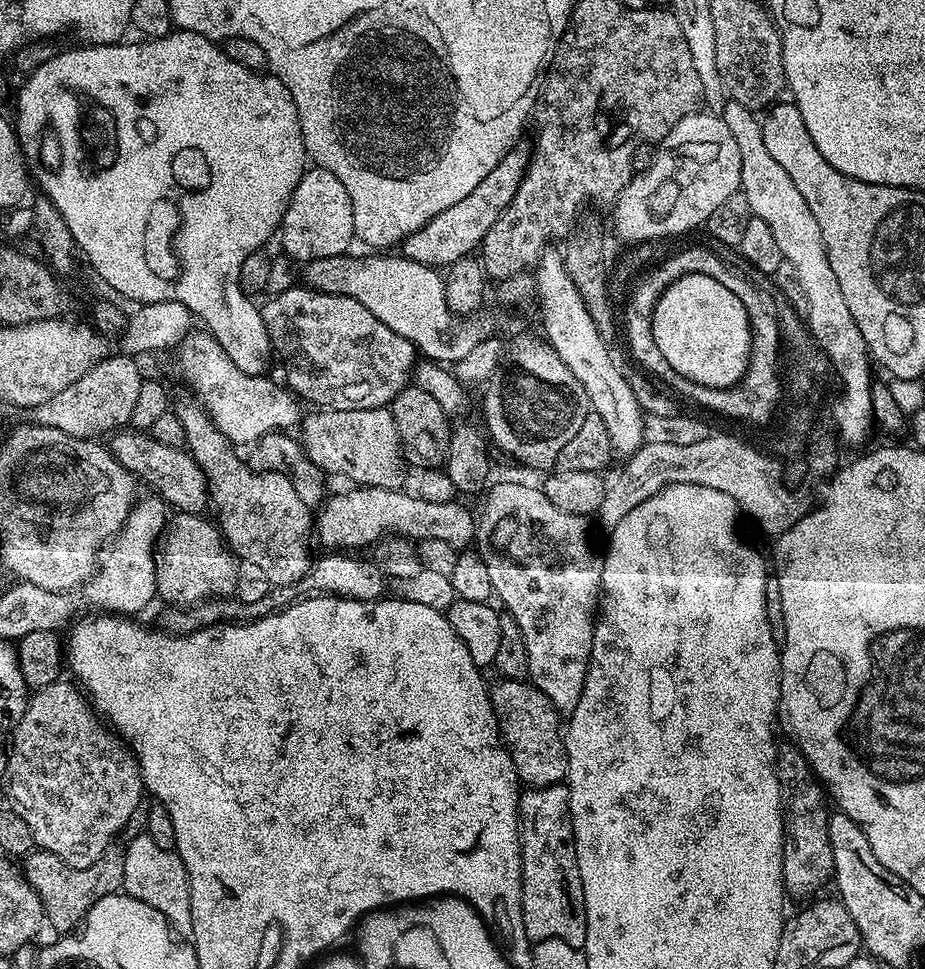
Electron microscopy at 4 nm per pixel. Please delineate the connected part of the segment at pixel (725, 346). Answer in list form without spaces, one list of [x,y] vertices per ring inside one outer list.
[[[706,274],[679,276],[665,292],[660,293],[653,308],[652,332],[658,350],[670,366],[687,380],[707,388],[732,388],[748,375],[748,359],[752,357],[752,327],[746,314],[746,306],[738,302],[722,282],[706,278]]]

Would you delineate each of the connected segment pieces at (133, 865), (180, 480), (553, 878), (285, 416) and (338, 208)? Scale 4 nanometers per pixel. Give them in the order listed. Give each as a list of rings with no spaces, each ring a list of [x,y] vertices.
[[[146,834],[134,837],[124,848],[123,891],[129,896],[146,902],[146,906],[154,906],[158,914],[167,918],[168,927],[173,933],[191,933],[192,907],[190,906],[188,871],[175,850],[162,850],[162,846],[158,846],[154,838]]]
[[[131,426],[121,427],[111,433],[110,451],[123,468],[141,481],[153,484],[165,505],[176,507],[180,512],[189,512],[195,516],[207,513],[210,508],[210,489],[208,475],[198,466],[198,462],[184,448],[162,446],[147,431]]]
[[[563,783],[545,788],[525,787],[520,793],[520,881],[522,882],[522,922],[529,941],[558,938],[566,946],[583,949],[586,942],[586,906],[582,894],[582,874],[578,874],[578,858],[574,842],[574,826],[570,814],[570,794]]]
[[[192,330],[178,344],[180,350],[180,376],[189,384],[191,395],[200,401],[212,421],[218,426],[218,430],[222,430],[222,434],[228,438],[233,446],[251,446],[257,440],[261,440],[268,432],[278,432],[281,430],[292,430],[301,423],[302,407],[301,401],[287,387],[275,384],[274,381],[268,380],[267,375],[251,376],[242,370],[238,370],[238,366],[234,366],[234,362],[230,362],[230,354],[226,354],[226,350],[222,350],[222,346],[207,330]]]
[[[319,166],[309,167],[294,186],[292,197],[284,211],[284,217],[278,229],[278,241],[288,256],[307,262],[343,256],[356,240],[354,230],[354,206],[346,186],[330,170]]]

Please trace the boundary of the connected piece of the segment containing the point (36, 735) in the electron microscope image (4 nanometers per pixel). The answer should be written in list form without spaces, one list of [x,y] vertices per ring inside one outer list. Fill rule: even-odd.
[[[57,682],[45,688],[37,688],[31,693],[26,706],[26,714],[22,714],[22,718],[13,728],[10,737],[8,765],[6,766],[6,787],[8,787],[8,800],[12,803],[9,804],[11,811],[19,814],[22,822],[26,822],[26,826],[30,826],[30,834],[36,840],[36,848],[50,854],[58,854],[58,858],[62,862],[66,862],[75,868],[81,868],[82,866],[90,866],[94,862],[98,862],[98,858],[102,858],[104,851],[115,841],[112,839],[131,822],[132,815],[135,814],[136,807],[140,804],[140,795],[143,797],[146,789],[140,777],[140,767],[136,765],[136,758],[132,755],[129,745],[125,744],[115,731],[101,719],[96,709],[86,699],[85,693],[75,683],[64,683]],[[60,764],[66,764],[66,768],[62,768],[62,780],[52,782],[52,776],[56,778],[56,774],[58,774],[58,778],[60,778]]]

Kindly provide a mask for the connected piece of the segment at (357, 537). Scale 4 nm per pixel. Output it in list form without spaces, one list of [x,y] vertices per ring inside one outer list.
[[[352,486],[349,492],[340,492],[337,496],[329,495],[320,505],[314,516],[314,536],[319,547],[324,550],[360,550],[366,544],[380,542],[389,534],[396,538],[407,538],[413,542],[442,538],[442,542],[450,542],[457,550],[464,550],[476,539],[478,523],[474,512],[466,505],[456,500],[450,502],[426,502],[421,496],[408,490],[393,490],[390,488],[369,488],[367,486]]]

